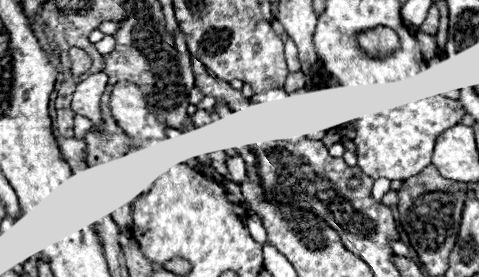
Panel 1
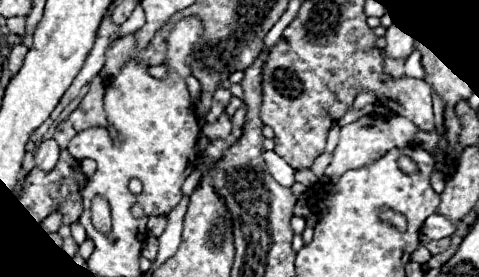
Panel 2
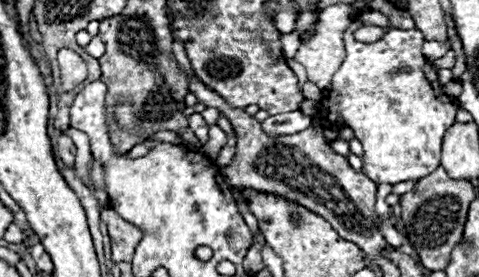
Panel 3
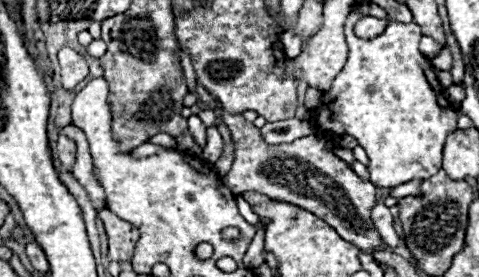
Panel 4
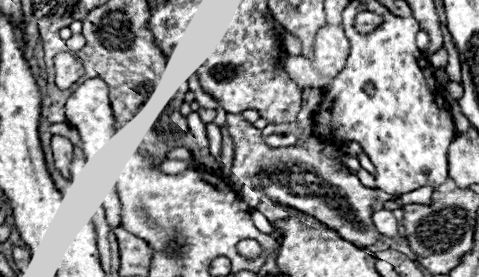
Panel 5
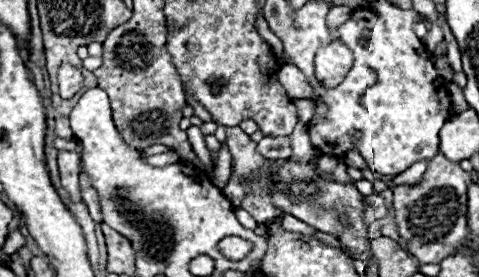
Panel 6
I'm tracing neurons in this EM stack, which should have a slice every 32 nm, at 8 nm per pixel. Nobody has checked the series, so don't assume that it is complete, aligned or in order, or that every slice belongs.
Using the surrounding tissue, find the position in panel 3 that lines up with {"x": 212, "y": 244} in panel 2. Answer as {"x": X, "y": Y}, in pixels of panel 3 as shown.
{"x": 303, "y": 229}

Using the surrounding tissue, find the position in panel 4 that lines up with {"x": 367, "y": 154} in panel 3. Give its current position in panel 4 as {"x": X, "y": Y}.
{"x": 369, "y": 159}

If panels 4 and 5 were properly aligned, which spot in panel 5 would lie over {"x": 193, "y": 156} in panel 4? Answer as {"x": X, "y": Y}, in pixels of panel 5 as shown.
{"x": 211, "y": 173}

